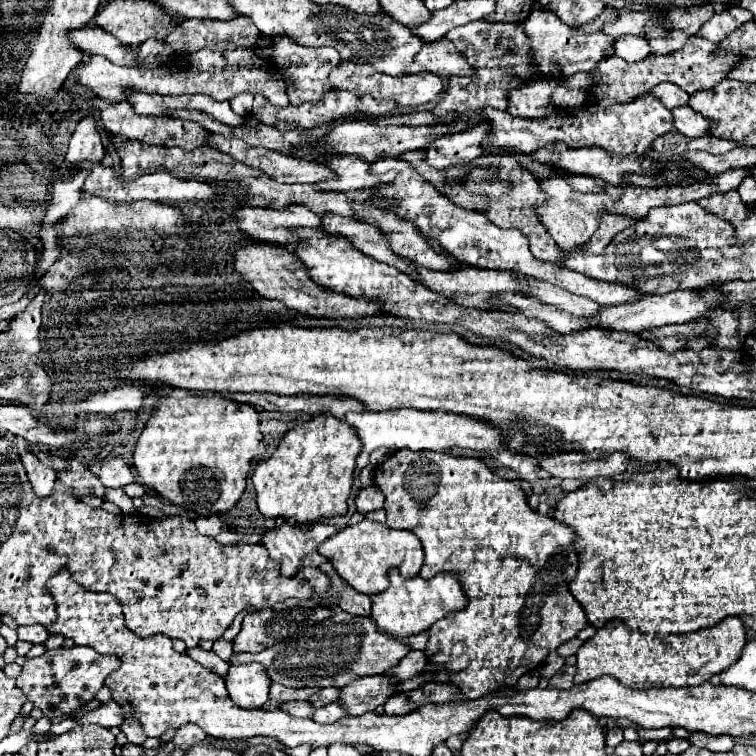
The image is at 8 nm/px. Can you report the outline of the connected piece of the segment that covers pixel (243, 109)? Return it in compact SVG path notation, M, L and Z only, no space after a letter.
M238 94L238 96L230 102L230 106L232 106L232 110L234 110L236 114L246 116L246 114L250 114L250 110L252 110L252 96L250 96L250 94Z

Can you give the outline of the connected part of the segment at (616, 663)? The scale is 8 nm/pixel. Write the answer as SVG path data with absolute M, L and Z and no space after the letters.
M728 616L712 628L704 628L684 636L660 636L654 632L634 632L624 622L612 620L602 626L594 638L586 640L576 658L576 684L600 676L612 676L624 686L648 688L648 686L666 686L666 688L698 686L710 680L714 674L724 672L732 662L738 660L746 644L744 624L736 616Z

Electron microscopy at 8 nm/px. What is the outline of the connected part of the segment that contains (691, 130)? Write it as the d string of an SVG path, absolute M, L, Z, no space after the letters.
M680 106L672 110L672 116L674 116L674 128L688 138L702 138L710 134L708 118L704 118L702 114L696 114L690 106Z

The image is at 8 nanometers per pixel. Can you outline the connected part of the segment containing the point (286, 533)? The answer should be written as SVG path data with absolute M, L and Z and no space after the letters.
M282 524L280 528L272 528L260 536L260 546L270 552L272 560L280 562L282 576L296 576L302 568L312 566L320 568L326 562L322 554L318 554L318 546L336 534L338 530L330 524L312 524L310 528Z

